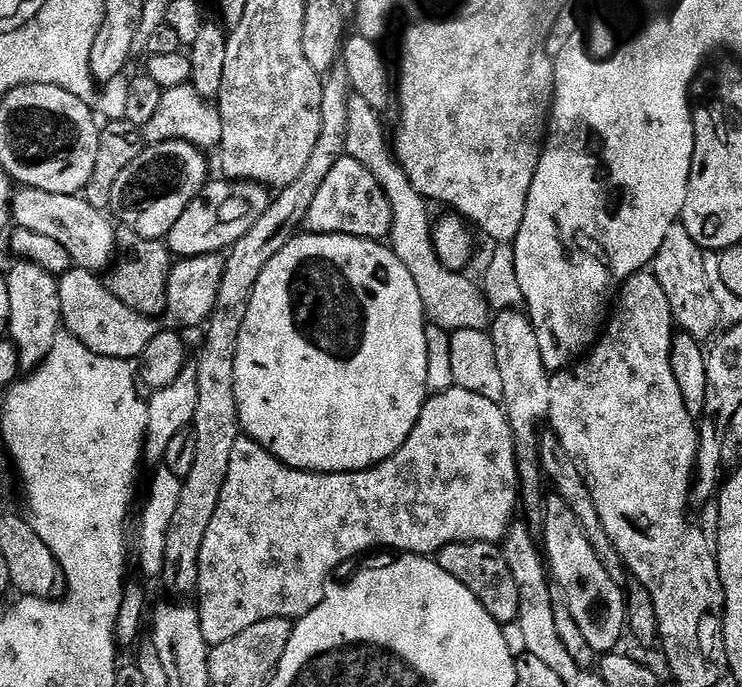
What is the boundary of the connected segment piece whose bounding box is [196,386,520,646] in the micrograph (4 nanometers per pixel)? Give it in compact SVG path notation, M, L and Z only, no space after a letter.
M458 387L447 388L445 392L429 395L424 402L424 409L404 445L389 460L383 460L372 468L364 468L360 472L303 472L300 468L292 468L274 458L258 442L241 438L234 442L234 451L230 453L230 468L226 470L226 482L222 486L222 494L218 498L218 510L214 510L214 518L210 518L210 530L206 530L206 538L202 538L202 554L198 562L198 586L196 596L202 638L210 646L230 642L234 634L242 634L258 622L266 622L266 618L286 618L295 621L314 610L322 602L326 585L333 579L332 571L339 564L368 552L371 548L393 548L396 554L431 557L451 544L469 544L470 542L486 542L496 544L503 541L508 529L514 523L512 515L518 512L519 470L516 468L515 438L508 424L508 416L500 404L490 402L490 398L482 398L482 394L474 394L472 390Z

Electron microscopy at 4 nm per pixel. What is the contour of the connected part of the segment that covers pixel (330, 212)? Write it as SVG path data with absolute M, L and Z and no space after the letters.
M347 154L334 162L334 170L322 182L304 219L307 231L318 236L357 236L383 241L392 231L390 202L370 170Z

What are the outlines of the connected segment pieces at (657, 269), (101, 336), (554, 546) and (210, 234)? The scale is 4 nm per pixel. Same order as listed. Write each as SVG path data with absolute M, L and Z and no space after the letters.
M678 222L670 234L666 234L662 246L658 246L658 254L650 265L651 272L658 278L658 286L662 286L666 294L666 302L670 302L673 325L683 335L701 342L711 341L717 335L716 327L722 324L718 302L714 302L712 281L706 278L705 255L705 249L700 248L698 242L686 234L683 223Z
M72 267L68 273L59 277L60 318L63 327L82 346L102 354L106 358L127 360L129 362L143 357L146 346L155 338L158 331L157 321L151 316L143 316L130 306L118 302L107 283L97 273L87 272L85 268Z
M552 494L547 497L543 509L542 556L550 569L551 579L555 587L565 595L574 620L582 630L583 637L597 654L615 652L621 647L620 639L626 636L625 629L625 593L619 588L617 581L598 562L598 554L594 554L594 546L586 538L574 510L562 502L562 498Z
M209 179L203 190L182 210L182 218L174 222L168 231L166 243L168 251L176 258L189 256L205 256L211 252L220 254L232 247L266 214L270 203L270 192L265 185L251 182L229 182L227 179Z

